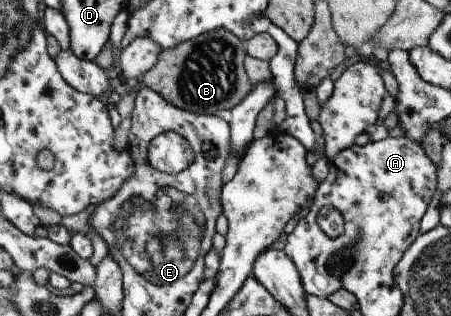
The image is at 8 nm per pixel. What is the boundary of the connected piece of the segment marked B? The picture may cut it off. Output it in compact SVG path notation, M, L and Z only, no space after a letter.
M225 29L203 33L196 39L183 41L162 51L155 67L143 75L143 81L148 89L179 109L197 114L226 116L252 91L244 67L246 45L246 41Z

